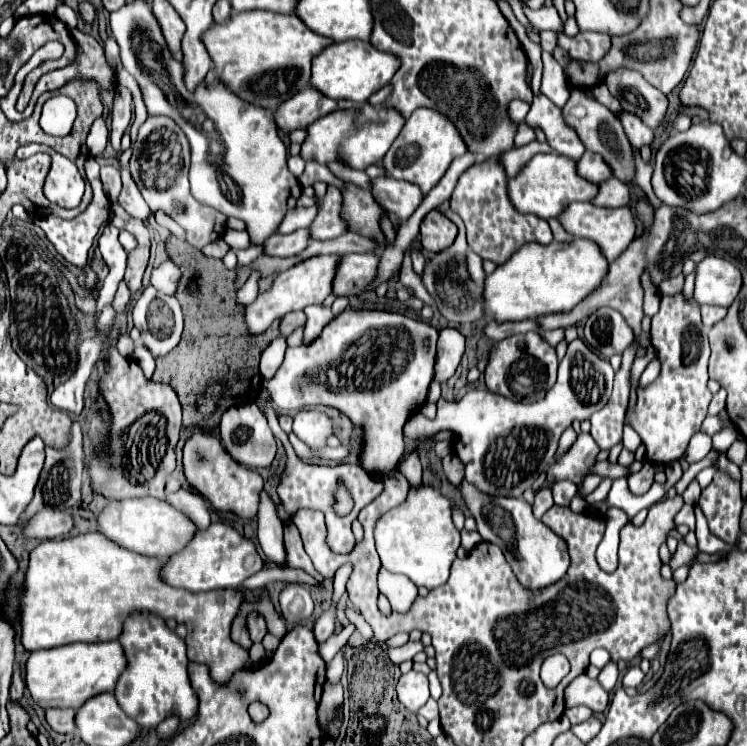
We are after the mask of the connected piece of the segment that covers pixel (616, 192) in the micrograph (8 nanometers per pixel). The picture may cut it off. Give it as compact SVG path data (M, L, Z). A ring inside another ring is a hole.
M612 177L612 181L600 183L600 193L592 199L592 203L600 207L622 207L622 205L632 205L634 197L636 193L632 191L630 185Z

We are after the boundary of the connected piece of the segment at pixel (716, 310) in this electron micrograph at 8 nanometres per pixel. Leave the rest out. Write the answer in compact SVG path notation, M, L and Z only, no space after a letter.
M704 305L702 307L702 321L706 327L714 327L718 321L722 321L726 317L728 309L724 307L712 307L712 305Z

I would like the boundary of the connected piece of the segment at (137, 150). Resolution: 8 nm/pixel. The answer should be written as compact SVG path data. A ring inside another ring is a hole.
M148 117L146 123L140 127L138 131L138 139L136 139L136 145L134 145L134 155L130 159L130 171L132 171L132 177L134 181L138 183L140 191L142 191L142 197L146 199L148 207L152 211L156 209L164 209L184 231L186 231L186 241L196 247L196 249L202 249L206 247L208 243L214 243L218 239L218 235L226 231L226 215L218 213L216 209L212 207L206 207L202 203L198 203L192 193L190 193L190 185L188 185L188 165L190 165L190 147L188 147L188 141L182 133L180 127L176 127L176 123L168 117ZM160 131L168 131L170 135L174 135L174 141L176 145L156 145L156 147L150 147L144 155L144 145L154 145L150 139L150 135L154 133L160 133Z

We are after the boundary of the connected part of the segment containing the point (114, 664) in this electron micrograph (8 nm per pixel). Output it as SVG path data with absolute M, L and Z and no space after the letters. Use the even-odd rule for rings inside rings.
M120 641L108 643L70 643L54 649L40 649L26 661L26 685L32 699L42 707L72 707L80 709L88 699L100 693L114 693L116 683L128 667L126 653Z

